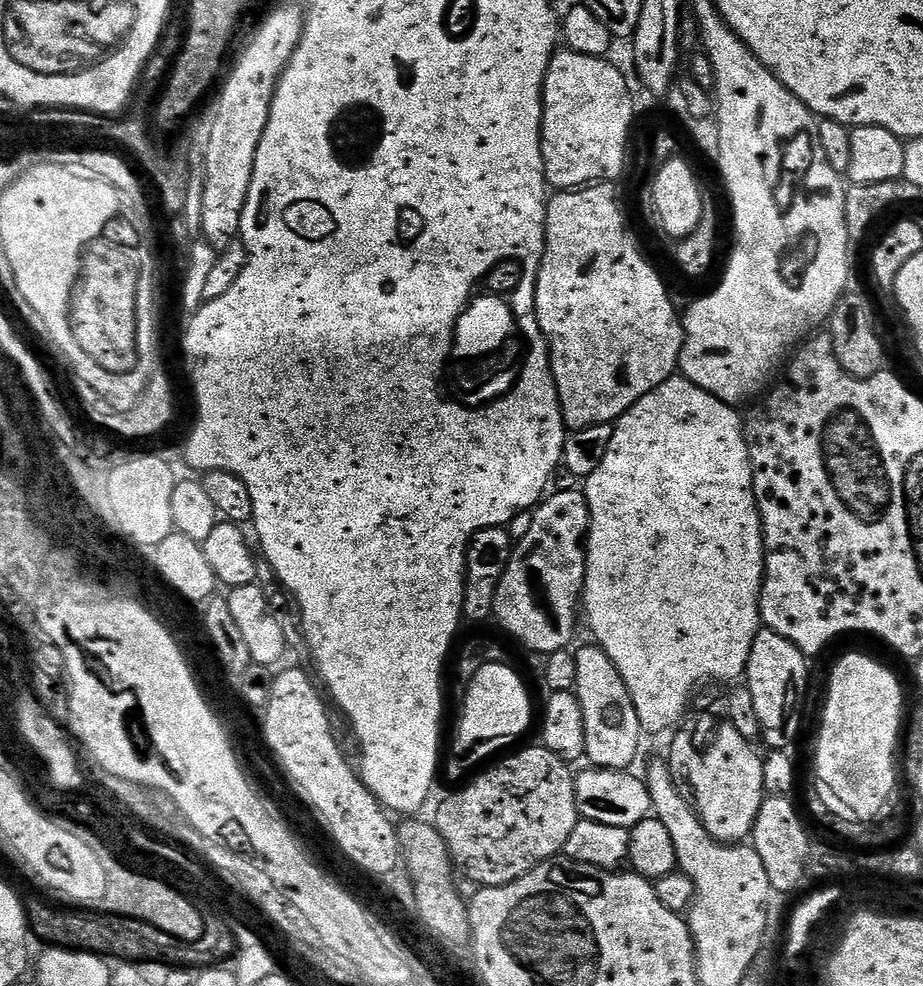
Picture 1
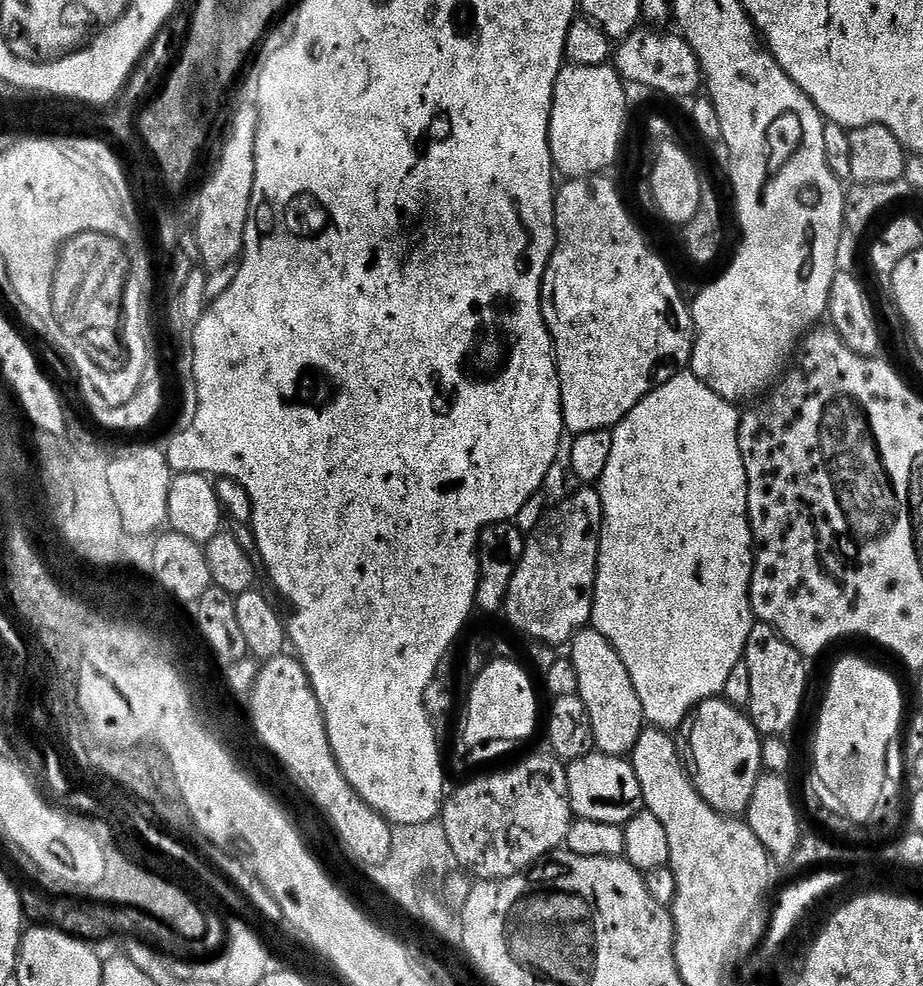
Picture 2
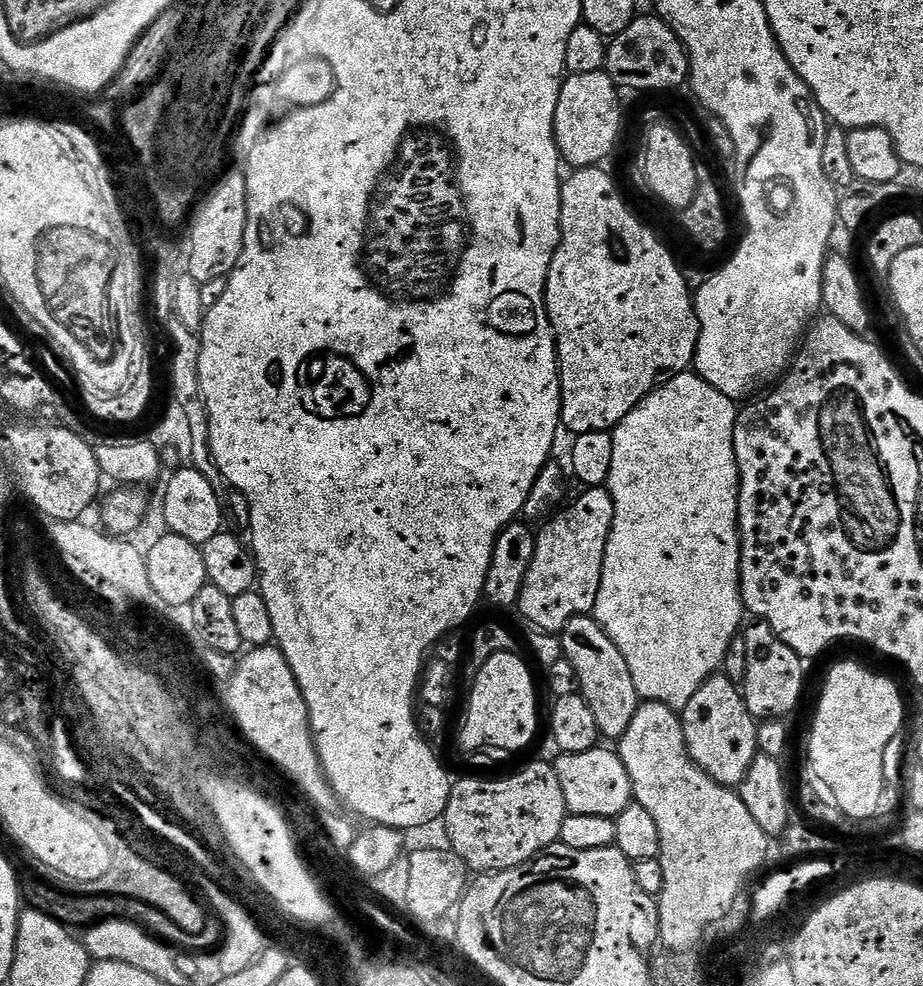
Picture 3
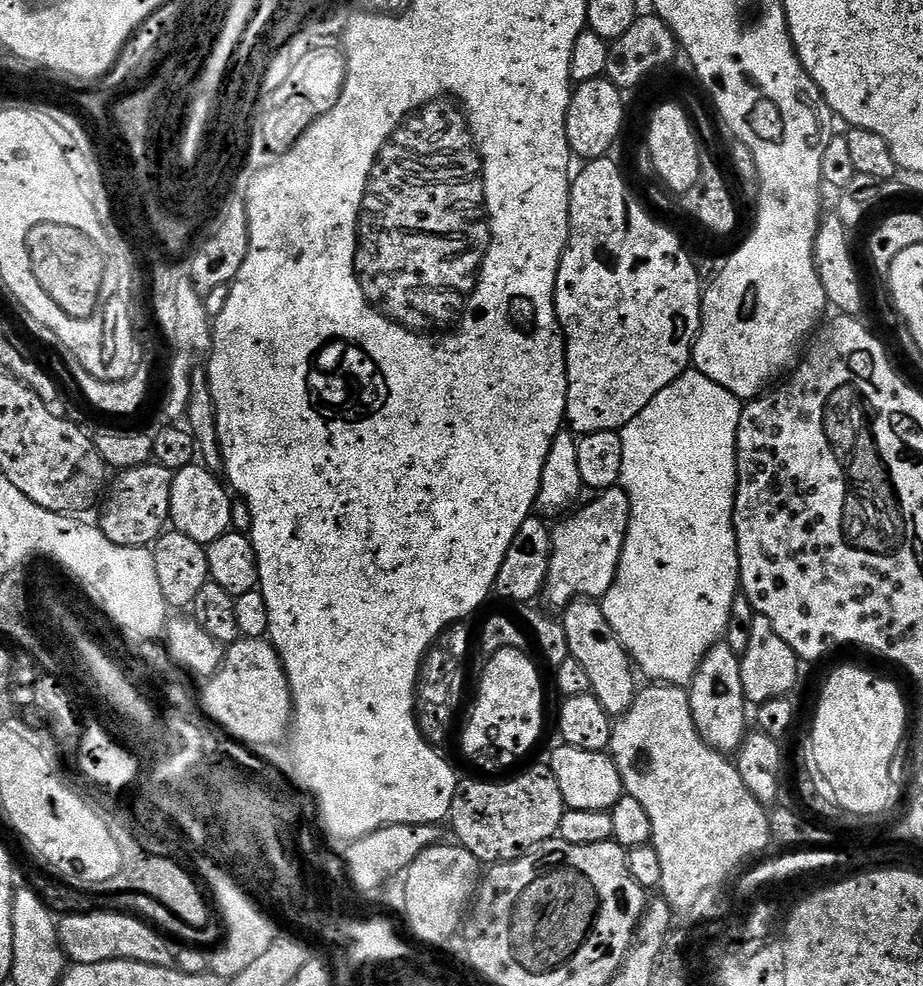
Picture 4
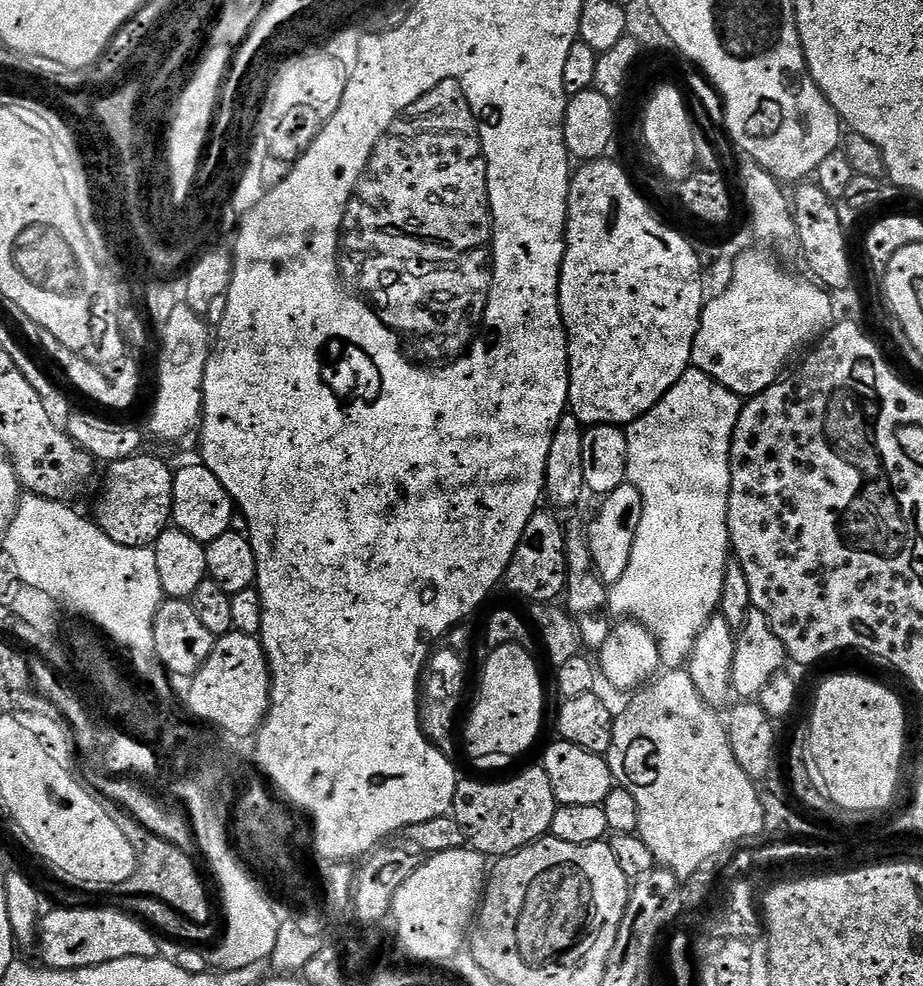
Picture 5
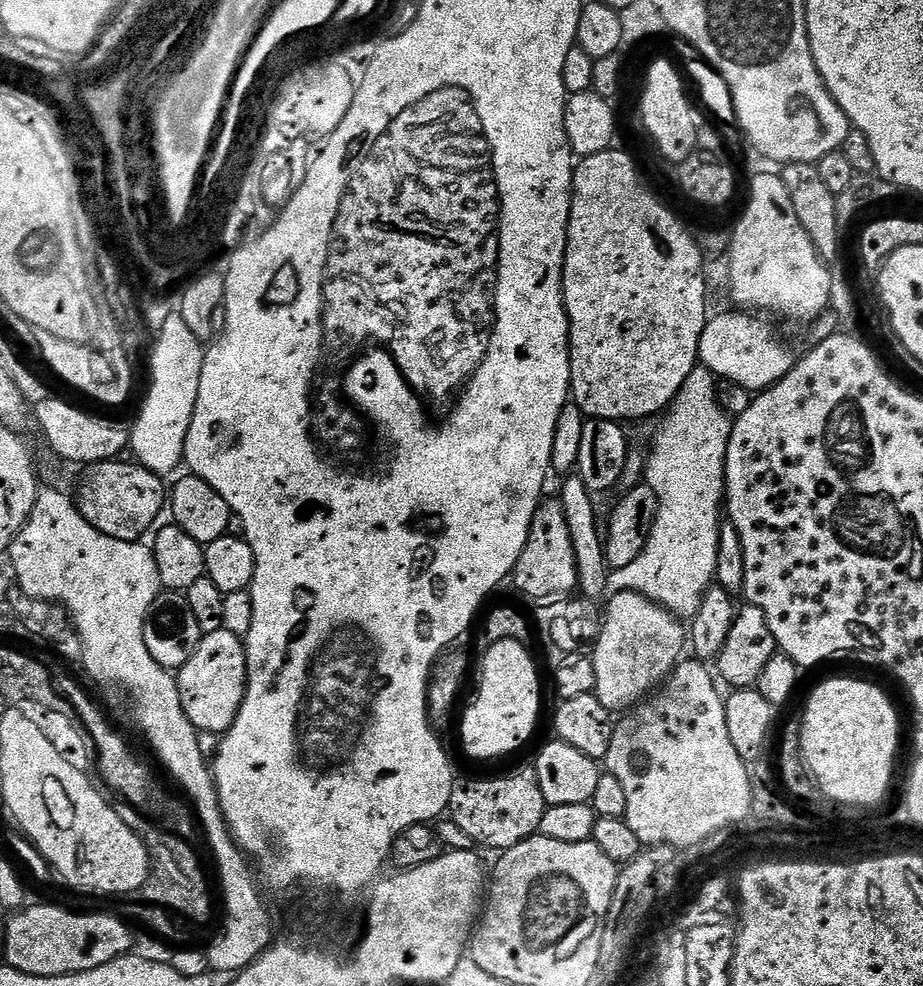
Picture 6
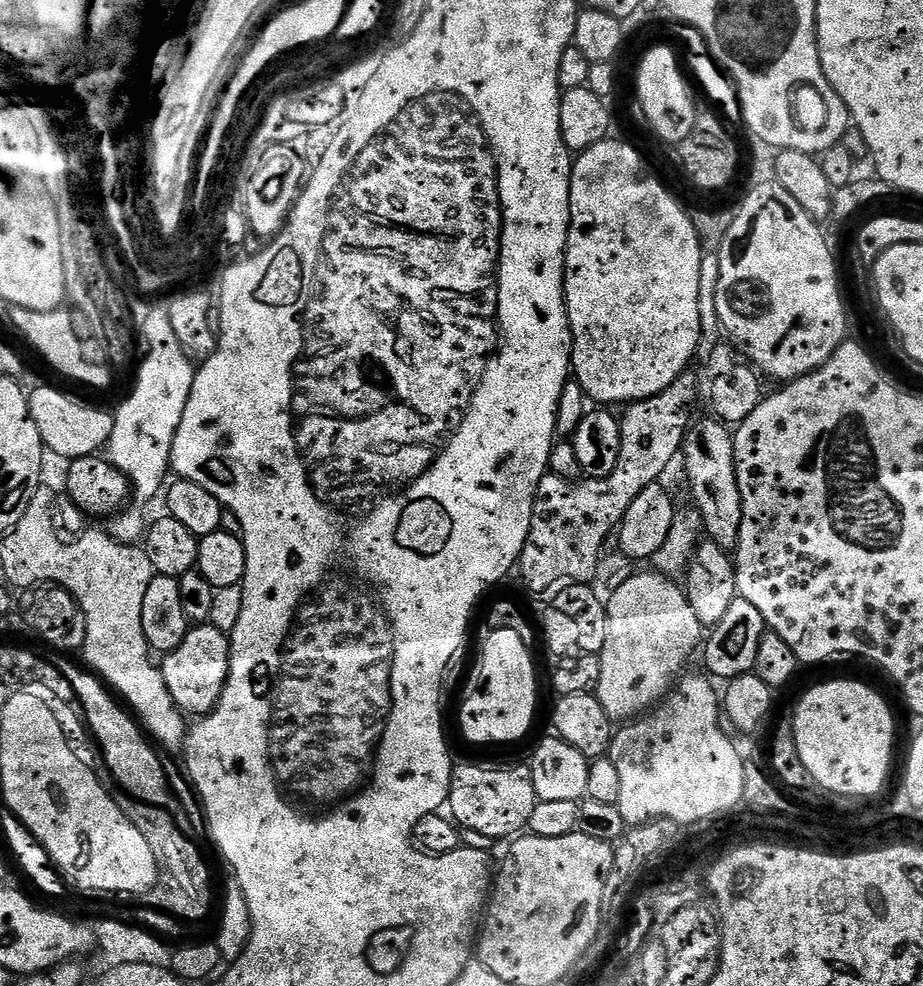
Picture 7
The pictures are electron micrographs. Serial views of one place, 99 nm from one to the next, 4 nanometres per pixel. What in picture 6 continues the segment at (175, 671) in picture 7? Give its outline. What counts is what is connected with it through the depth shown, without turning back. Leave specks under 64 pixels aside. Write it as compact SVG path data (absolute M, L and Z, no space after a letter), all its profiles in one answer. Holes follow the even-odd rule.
M224 627L217 632L201 635L196 653L179 669L176 685L186 718L190 718L192 725L201 733L214 731L216 724L231 724L244 701L244 689L248 687L248 653L245 641L226 631Z

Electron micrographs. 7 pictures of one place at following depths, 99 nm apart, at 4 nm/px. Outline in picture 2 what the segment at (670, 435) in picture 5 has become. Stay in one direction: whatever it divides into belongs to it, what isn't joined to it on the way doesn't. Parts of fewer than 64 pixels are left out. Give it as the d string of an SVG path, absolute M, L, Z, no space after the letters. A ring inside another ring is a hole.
M681 371L679 374L669 378L664 384L657 384L652 389L652 393L646 398L642 398L642 402L638 402L638 406L634 406L634 410L630 410L630 414L626 414L623 420L616 425L612 432L610 458L606 461L606 470L602 474L600 481L598 481L598 491L602 498L602 510L604 511L604 521L602 522L602 530L600 531L600 549L598 550L598 562L596 563L596 589L594 590L594 602L592 603L591 627L599 630L608 639L610 646L614 646L614 650L618 650L618 658L622 658L622 663L626 665L626 670L630 670L630 682L634 682L634 690L638 694L638 702L642 702L644 719L654 728L663 728L665 730L673 730L672 728L679 729L683 725L685 718L688 717L689 712L696 705L702 703L704 700L719 697L723 693L726 682L729 681L730 674L733 673L734 666L737 666L738 663L743 661L746 642L750 638L750 630L754 623L752 599L750 598L754 545L752 543L752 527L748 521L748 479L746 478L746 466L742 462L742 450L738 450L738 426L740 425L741 413L739 411L736 412L736 408L737 405L733 401L724 400L718 394L714 394L714 390L710 390L710 386L706 386L697 376L692 375L691 371Z

